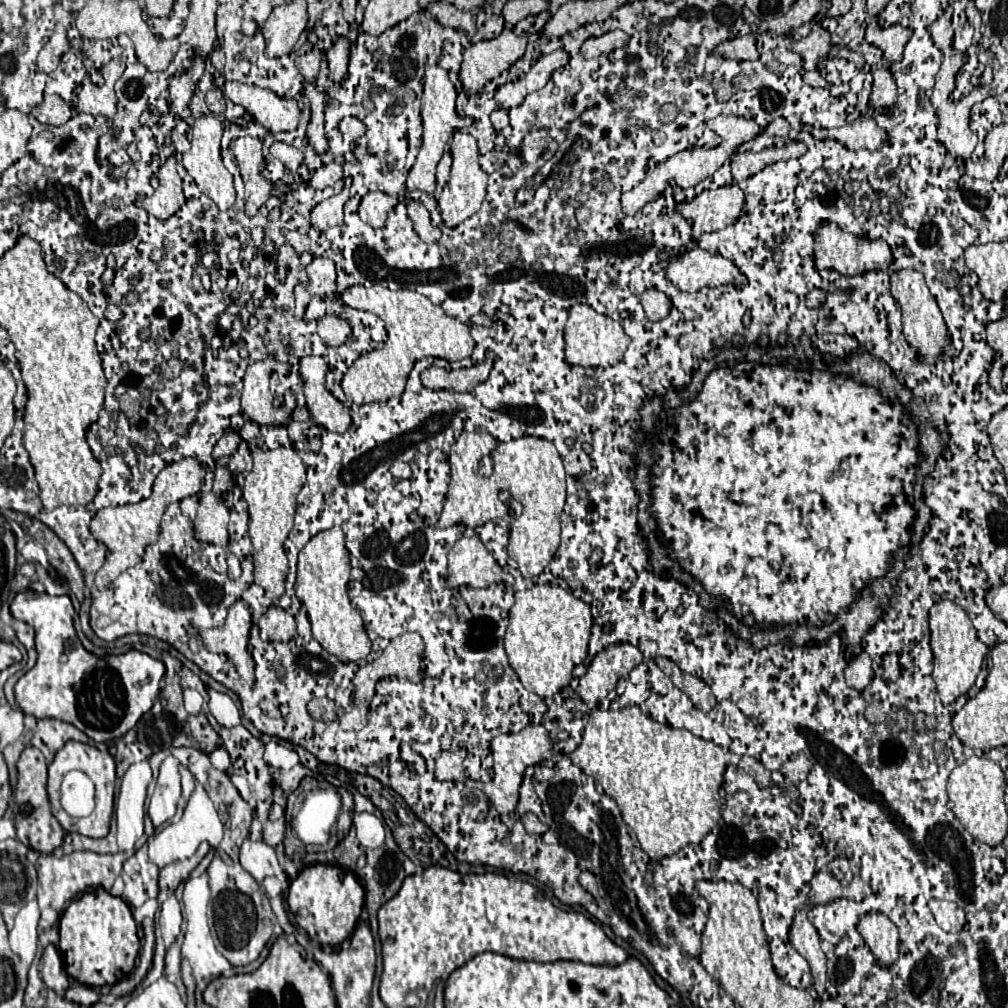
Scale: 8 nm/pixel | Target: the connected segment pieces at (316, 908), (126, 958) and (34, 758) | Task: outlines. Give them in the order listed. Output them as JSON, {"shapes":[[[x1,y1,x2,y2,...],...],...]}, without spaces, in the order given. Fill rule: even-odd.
{"shapes":[[[315,864,301,870,299,876,291,882,287,904,297,926,303,928,313,940,327,946,339,946,355,930,363,910,363,898,365,890,349,870,331,864]],[[103,888,85,892,73,900,61,916,61,946,59,952,65,960,65,970,71,978,91,988,113,986,121,982,135,966,139,954,137,924,131,916,131,908,117,896,111,896]],[[27,746,17,762,17,770,19,770,19,780,17,780,17,790,15,790,15,830,17,830,17,838,21,842,25,842,27,846,31,846,33,850,41,852,41,854,51,854,55,848,59,848,63,844,65,838,65,830,61,828,61,824,53,818,51,808,49,808,49,798,47,798,47,762,45,756,41,754,39,748,35,746]]]}

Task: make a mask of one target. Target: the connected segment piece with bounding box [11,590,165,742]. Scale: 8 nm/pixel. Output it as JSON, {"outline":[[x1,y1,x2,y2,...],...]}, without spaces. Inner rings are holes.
{"outline":[[27,590,15,596,11,614,35,628,35,646,39,652,37,664,15,684,15,700,25,714,69,722,93,742,113,742,131,730,153,706,165,674,163,662,137,650,103,658,89,654,77,640,73,606,67,596]]}

